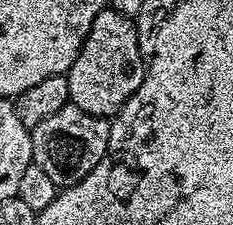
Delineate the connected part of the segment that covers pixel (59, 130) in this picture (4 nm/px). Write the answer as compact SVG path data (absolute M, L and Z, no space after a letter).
M69 104L60 107L60 111L56 111L56 115L43 119L41 123L36 123L36 127L30 130L30 138L32 139L33 162L52 179L59 190L64 190L80 183L80 179L84 179L84 175L88 175L88 171L92 171L92 167L96 167L96 163L100 163L100 159L105 155L108 147L110 121L104 117L88 115L88 111L80 111L80 107Z

